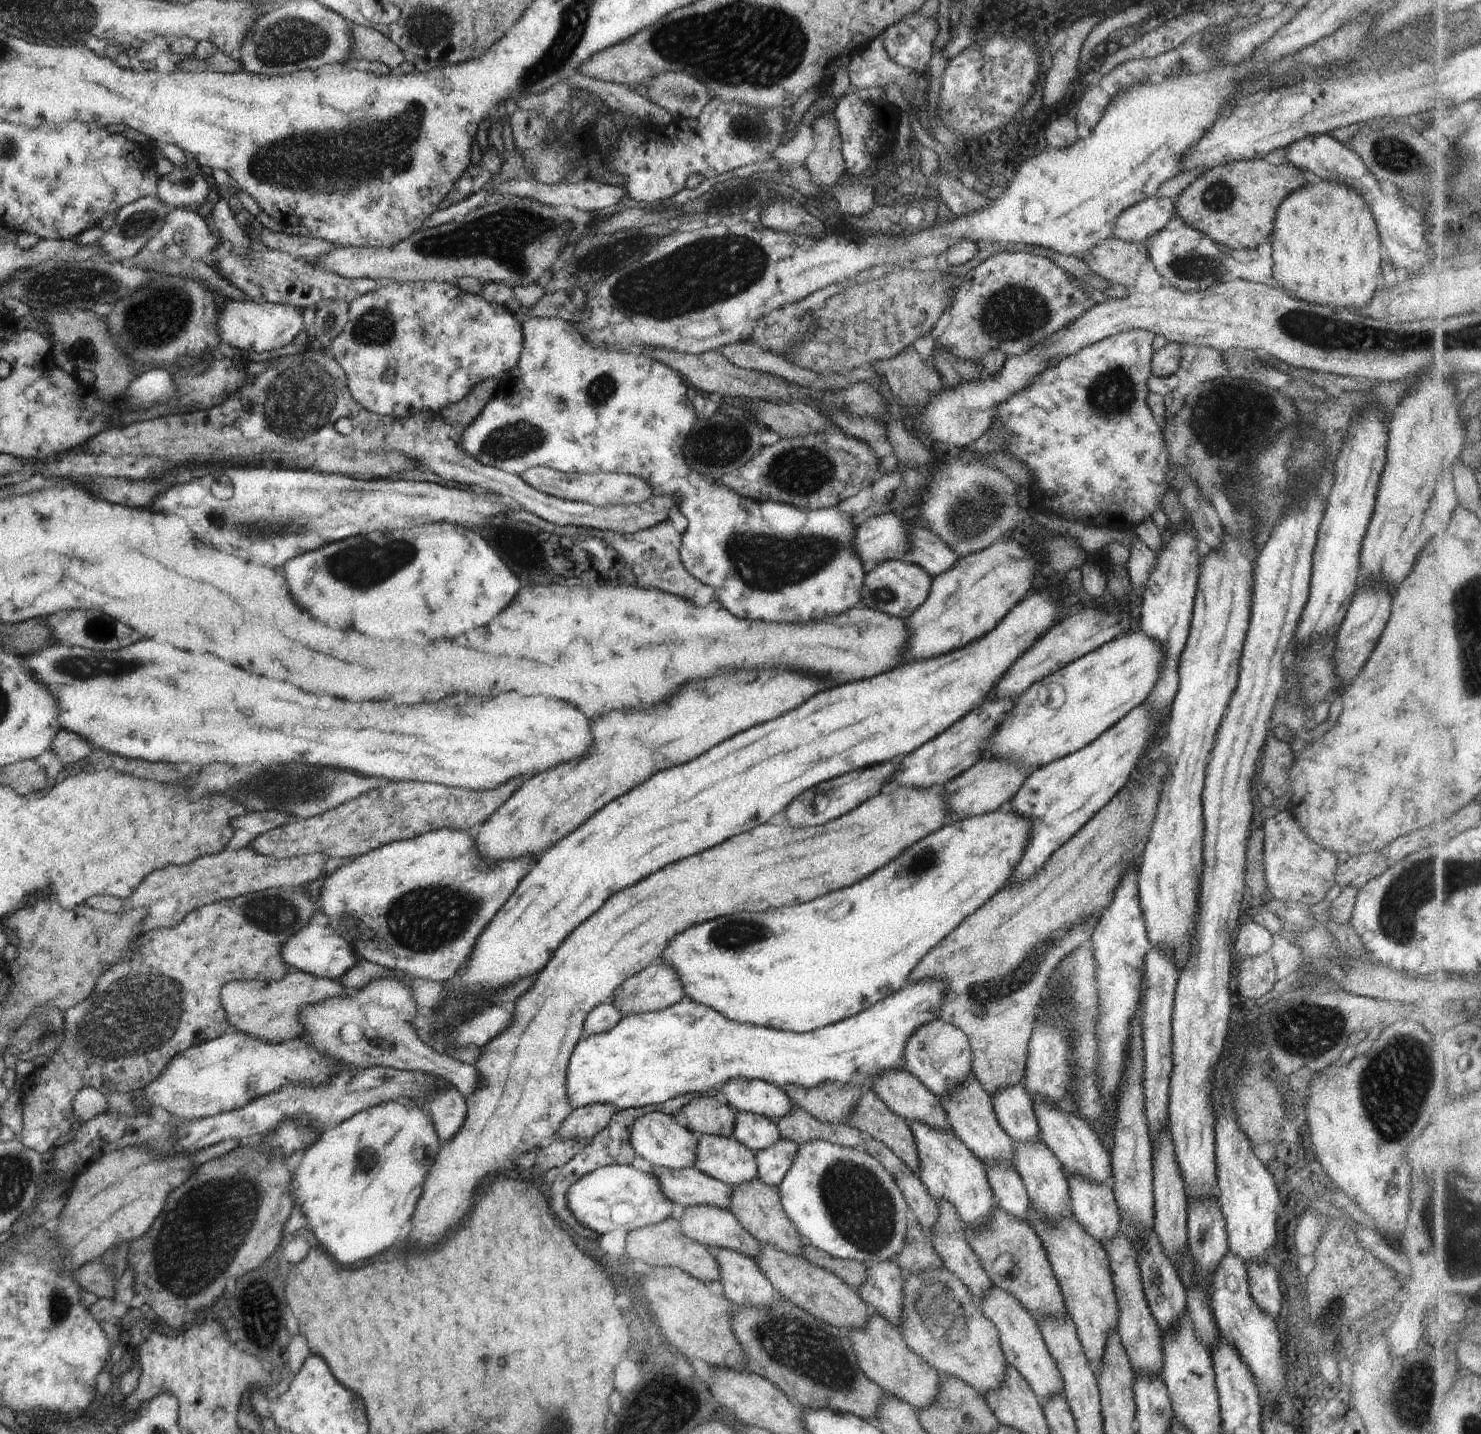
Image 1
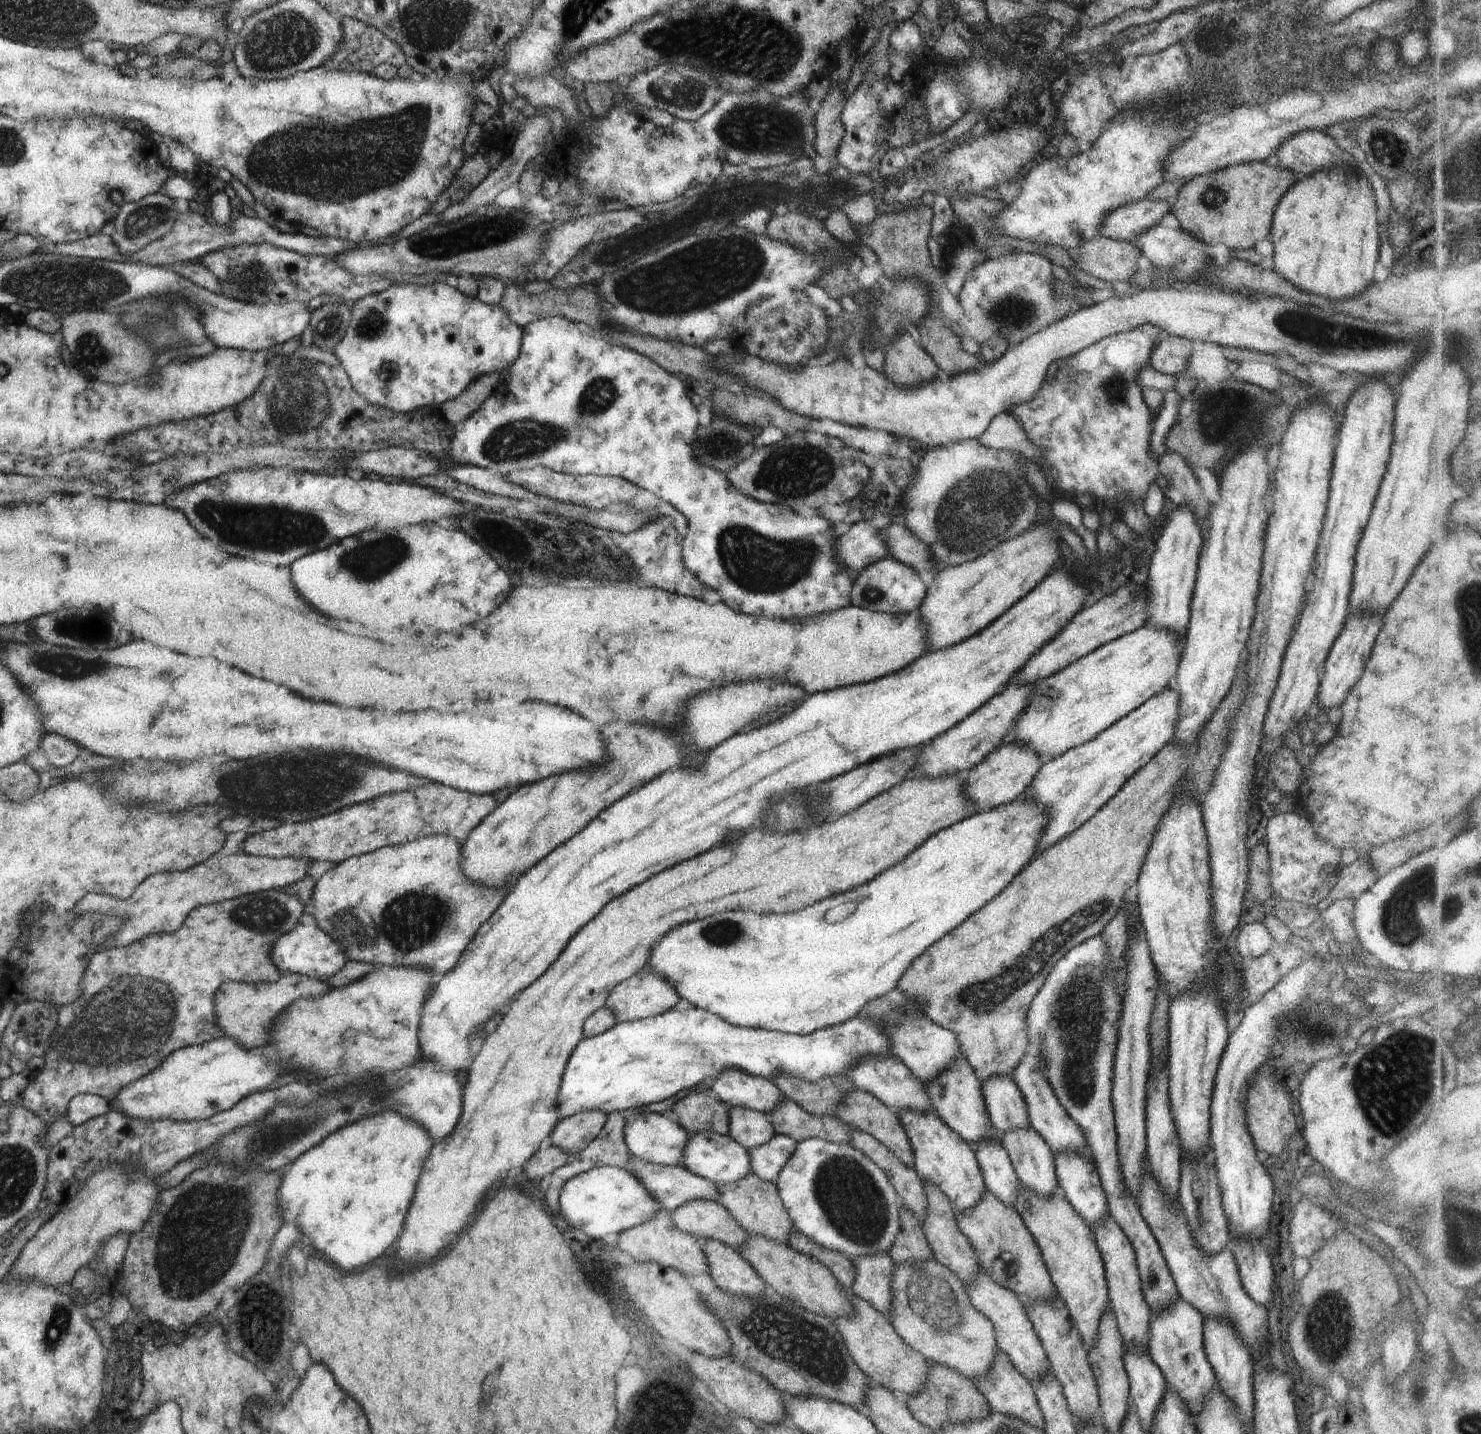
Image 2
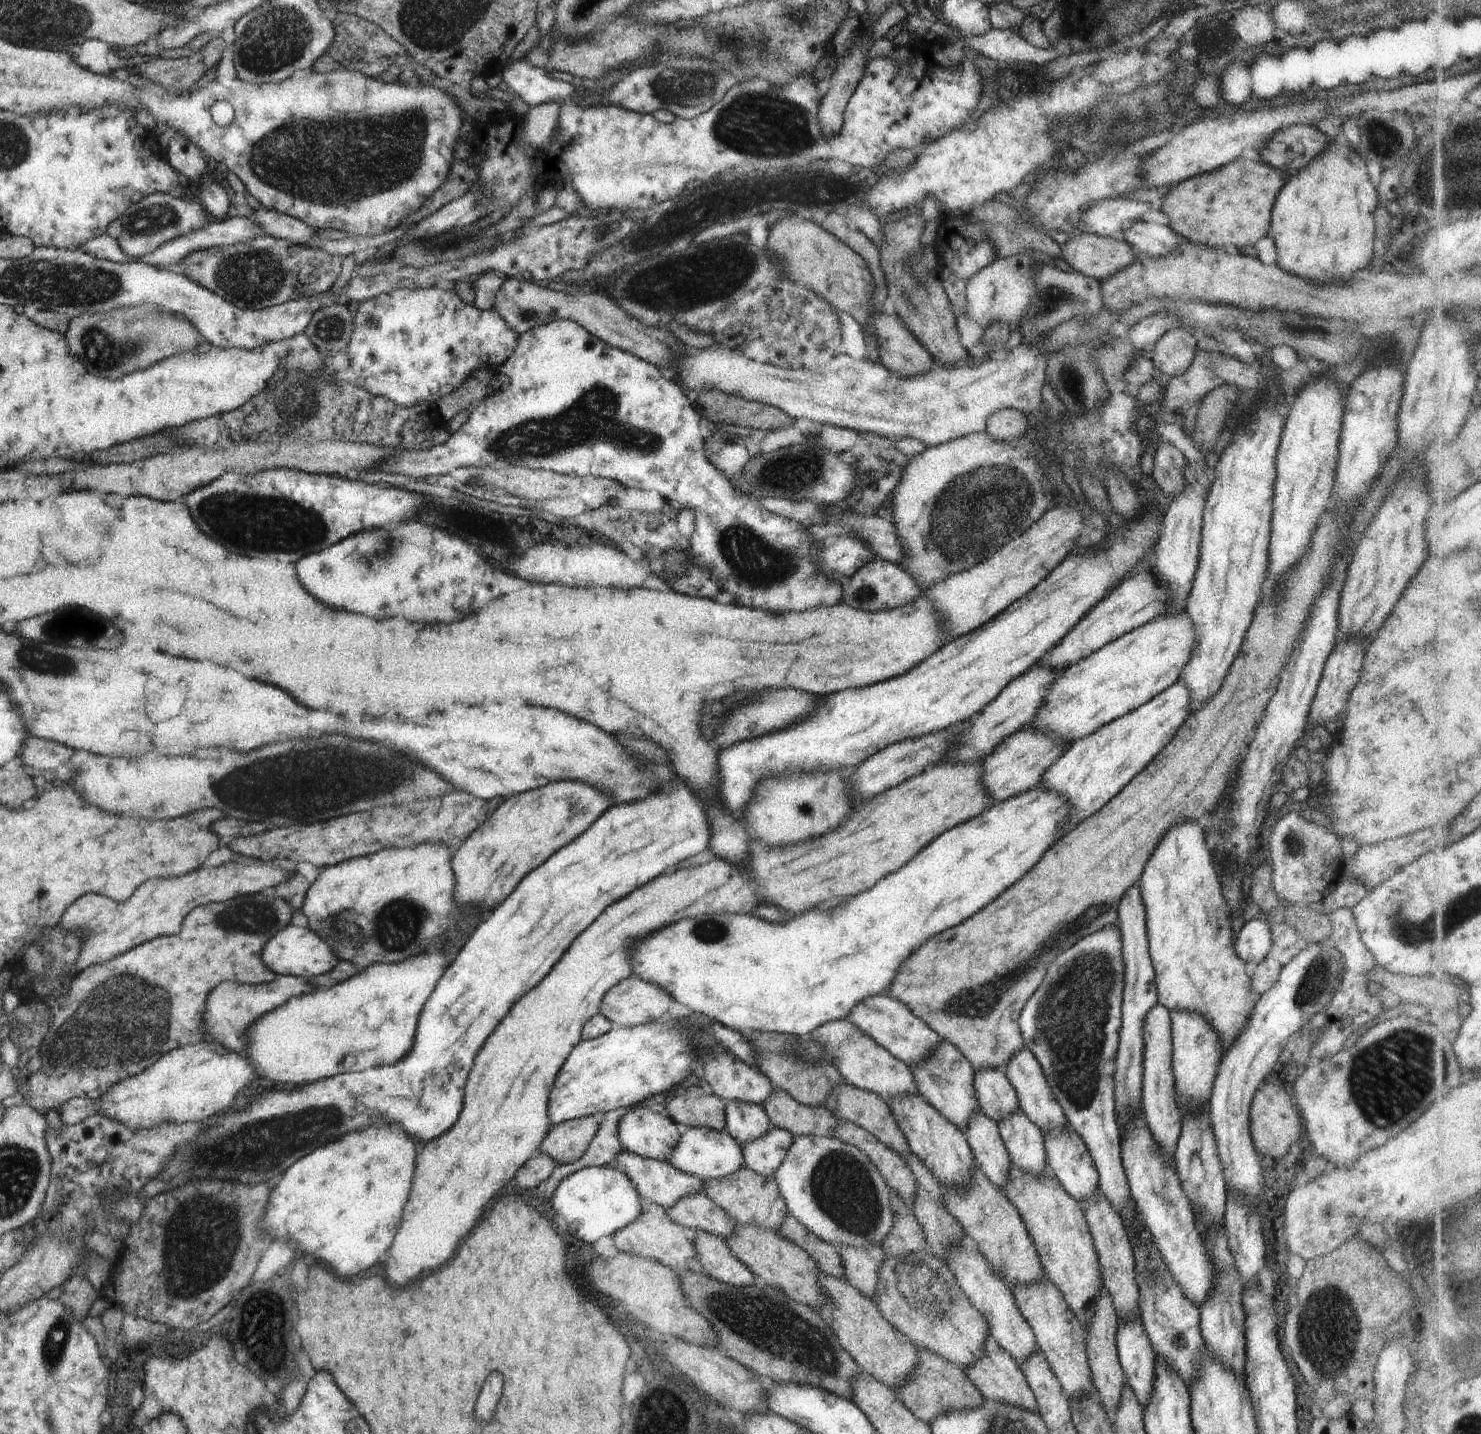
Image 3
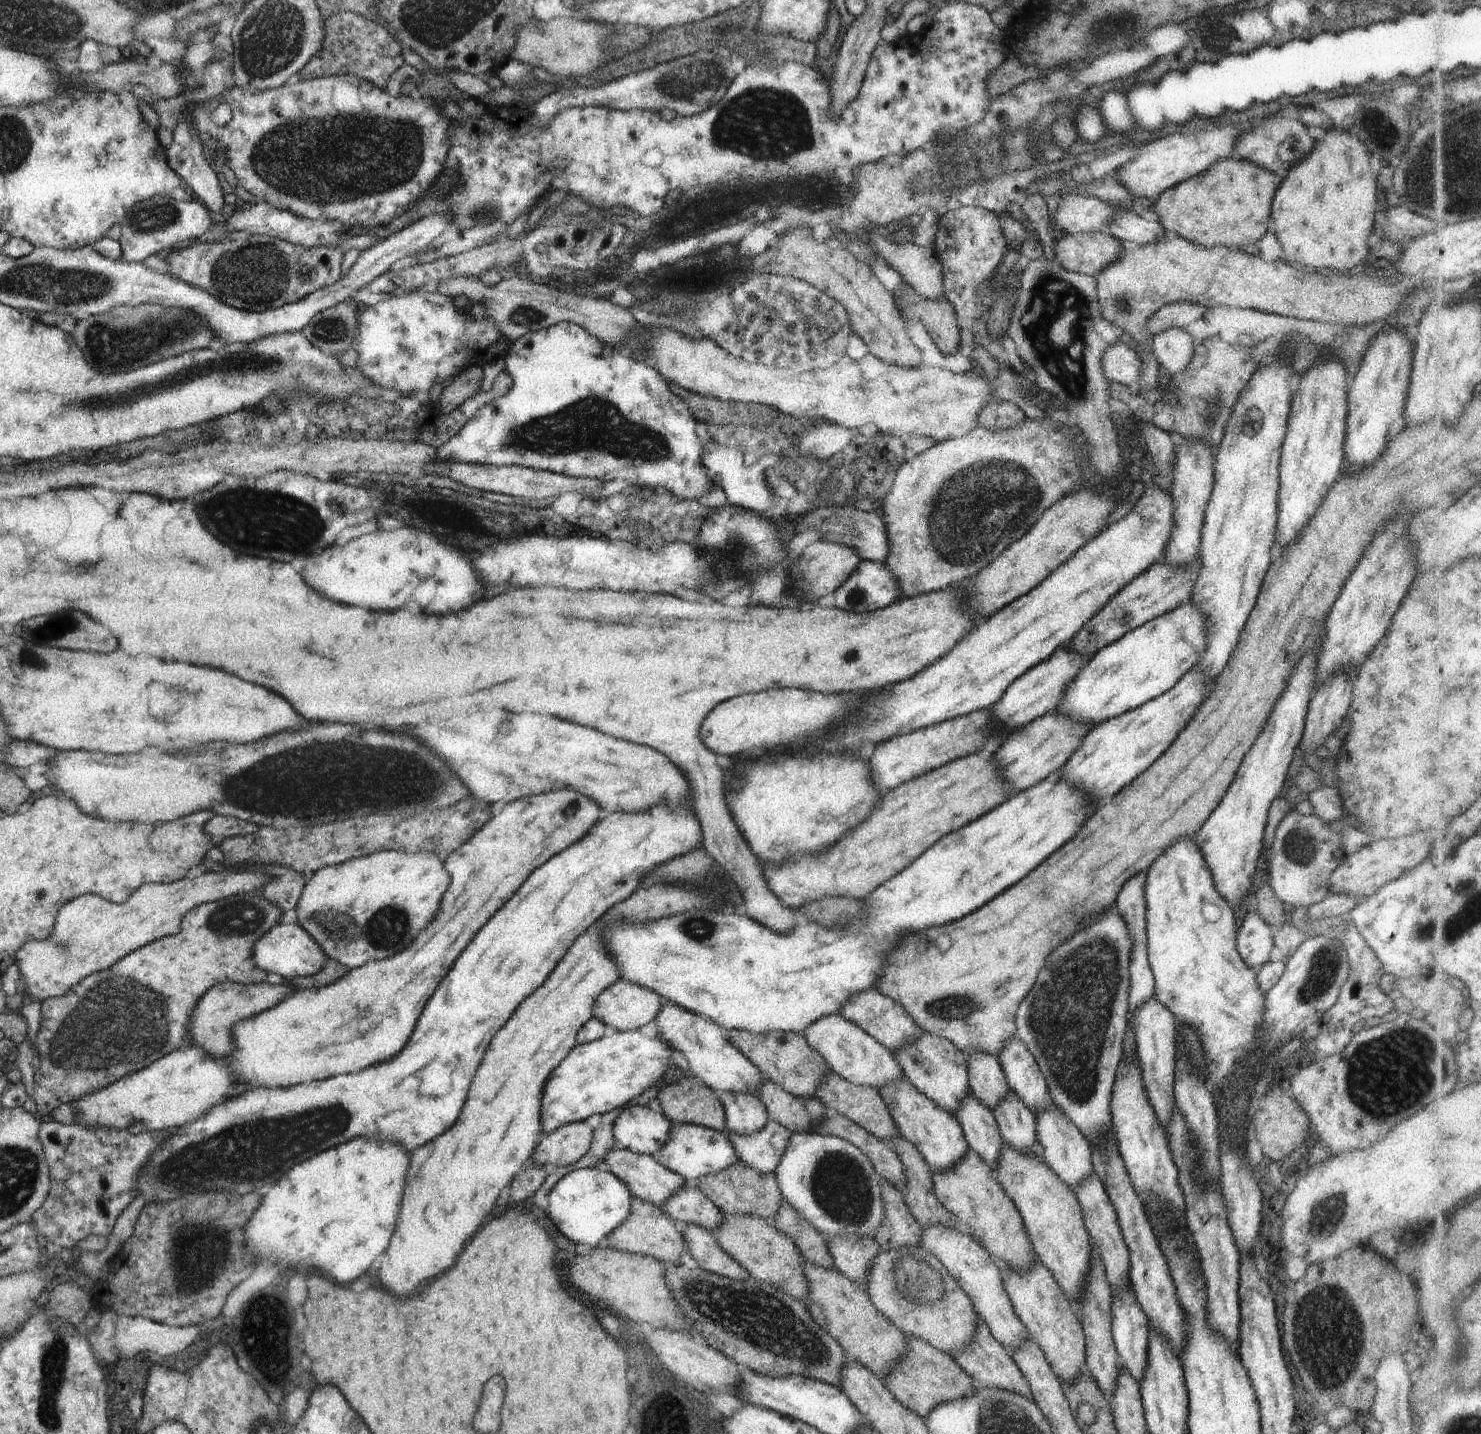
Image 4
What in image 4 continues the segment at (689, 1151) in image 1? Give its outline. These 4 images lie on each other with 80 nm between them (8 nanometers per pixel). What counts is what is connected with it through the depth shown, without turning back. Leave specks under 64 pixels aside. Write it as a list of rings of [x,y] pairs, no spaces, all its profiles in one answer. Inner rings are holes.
[[[628,1105],[621,1109],[613,1124],[613,1137],[620,1147],[641,1155],[653,1155],[666,1142],[673,1122],[662,1112]]]

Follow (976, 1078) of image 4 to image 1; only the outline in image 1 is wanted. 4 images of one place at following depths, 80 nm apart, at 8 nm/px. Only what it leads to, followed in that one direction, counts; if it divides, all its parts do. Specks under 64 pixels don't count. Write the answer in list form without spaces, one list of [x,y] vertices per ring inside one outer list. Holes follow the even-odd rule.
[[[1022,1082],[994,1093],[991,1105],[996,1120],[1014,1141],[1041,1140],[1033,1100]]]

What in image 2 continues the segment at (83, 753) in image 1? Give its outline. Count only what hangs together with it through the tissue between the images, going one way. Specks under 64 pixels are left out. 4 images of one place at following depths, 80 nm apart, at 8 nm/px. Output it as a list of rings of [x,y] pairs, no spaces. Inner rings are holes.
[[[44,733],[39,740],[39,748],[46,754],[51,771],[72,764],[82,750],[74,742],[54,733]]]

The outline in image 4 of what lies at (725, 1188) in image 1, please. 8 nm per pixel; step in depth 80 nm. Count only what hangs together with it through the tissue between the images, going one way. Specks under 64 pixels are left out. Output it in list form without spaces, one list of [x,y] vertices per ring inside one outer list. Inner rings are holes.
[[[622,1147],[609,1150],[609,1153],[602,1160],[602,1166],[606,1172],[612,1173],[618,1180],[621,1180],[632,1196],[655,1204],[657,1207],[663,1204],[668,1195],[675,1193],[682,1185],[689,1183],[680,1174],[662,1166],[653,1155],[641,1155]]]

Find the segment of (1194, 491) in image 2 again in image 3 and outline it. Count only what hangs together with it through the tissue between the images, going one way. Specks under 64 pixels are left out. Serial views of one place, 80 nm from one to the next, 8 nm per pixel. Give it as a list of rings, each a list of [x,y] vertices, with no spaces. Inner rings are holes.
[[[1158,439],[1155,447],[1151,480],[1156,481],[1156,484],[1164,492],[1178,494],[1184,489],[1183,466],[1186,458],[1179,449],[1166,439]]]

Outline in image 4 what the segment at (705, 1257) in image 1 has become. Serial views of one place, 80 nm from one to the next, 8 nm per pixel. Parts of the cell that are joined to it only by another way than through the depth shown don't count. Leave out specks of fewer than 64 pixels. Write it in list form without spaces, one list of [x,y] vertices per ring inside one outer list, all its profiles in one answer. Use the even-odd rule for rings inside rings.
[[[633,1197],[631,1214],[621,1222],[610,1234],[607,1234],[608,1246],[619,1251],[632,1252],[637,1255],[650,1255],[665,1265],[678,1265],[681,1252],[685,1246],[682,1233],[674,1227],[671,1219],[660,1207]]]

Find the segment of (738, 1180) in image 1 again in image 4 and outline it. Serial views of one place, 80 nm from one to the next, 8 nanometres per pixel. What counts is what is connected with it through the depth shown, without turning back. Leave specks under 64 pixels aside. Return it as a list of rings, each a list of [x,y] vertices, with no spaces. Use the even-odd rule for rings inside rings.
[[[690,1123],[673,1124],[666,1142],[654,1154],[654,1157],[662,1166],[680,1174],[689,1183],[695,1183],[705,1174],[716,1174],[735,1165],[735,1162],[739,1160],[726,1133]]]

